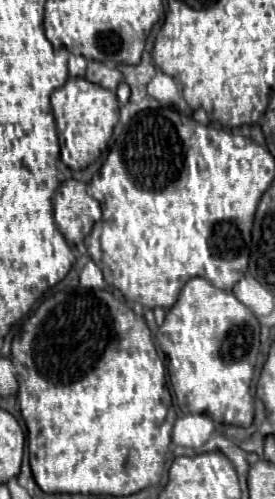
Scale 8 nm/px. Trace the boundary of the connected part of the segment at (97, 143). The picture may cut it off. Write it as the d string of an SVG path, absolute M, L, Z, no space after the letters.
M69 78L65 86L51 94L51 106L57 122L61 161L71 170L87 168L107 148L107 142L119 120L119 100L115 92L95 86L85 78Z

